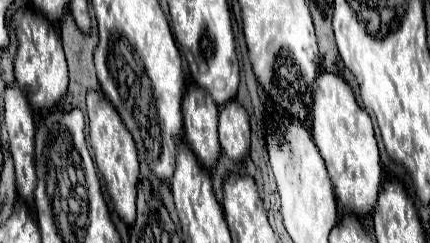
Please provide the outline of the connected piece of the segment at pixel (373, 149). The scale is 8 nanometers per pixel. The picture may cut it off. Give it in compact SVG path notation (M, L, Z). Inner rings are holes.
M320 73L312 87L312 139L326 161L336 199L358 215L366 215L378 199L382 163L370 115L358 105L350 85L332 73Z

